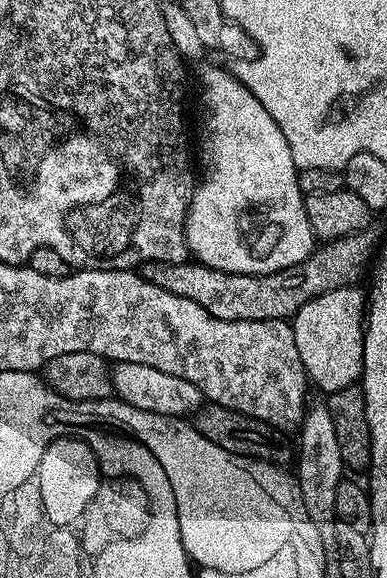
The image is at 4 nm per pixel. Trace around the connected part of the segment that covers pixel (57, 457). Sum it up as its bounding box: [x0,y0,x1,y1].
[36,436,101,524]

